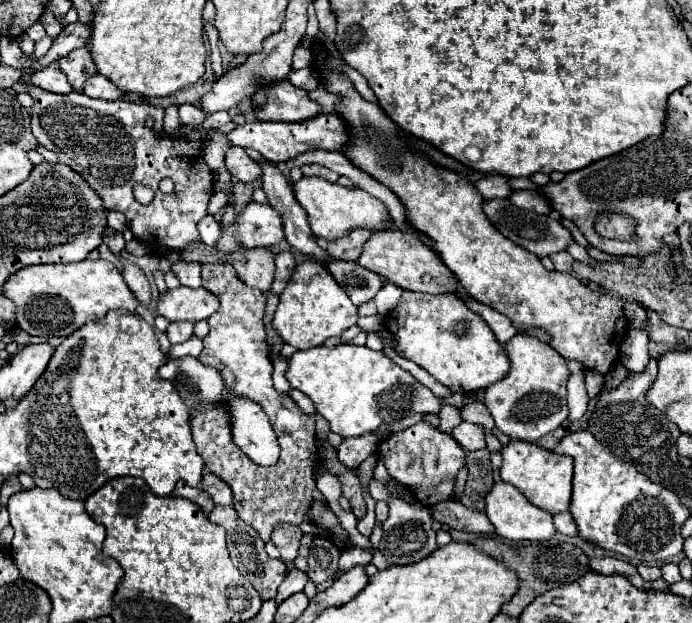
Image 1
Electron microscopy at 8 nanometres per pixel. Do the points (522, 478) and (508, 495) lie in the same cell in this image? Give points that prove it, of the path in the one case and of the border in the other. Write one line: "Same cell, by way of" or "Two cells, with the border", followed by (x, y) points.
Two cells, with the border (502, 480), (519, 489), (533, 505), (538, 505), (541, 509), (545, 509), (545, 511), (554, 516)

